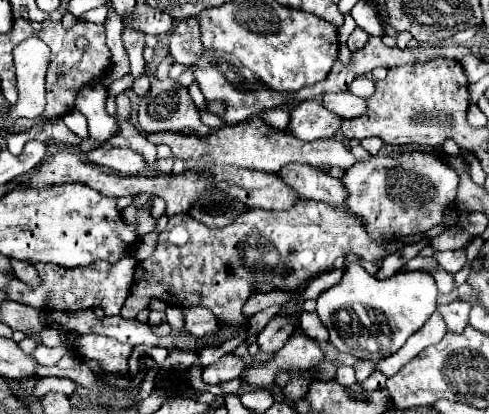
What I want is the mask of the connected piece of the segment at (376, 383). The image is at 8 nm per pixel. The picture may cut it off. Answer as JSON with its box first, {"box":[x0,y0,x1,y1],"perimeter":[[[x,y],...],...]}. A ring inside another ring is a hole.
{"box":[359,371,385,391],"perimeter":[[[373,371],[373,373],[369,375],[369,379],[367,379],[367,381],[363,381],[363,383],[359,383],[359,385],[361,385],[361,389],[365,389],[365,391],[385,389],[385,375],[383,375],[383,373],[379,373],[379,371]]]}

